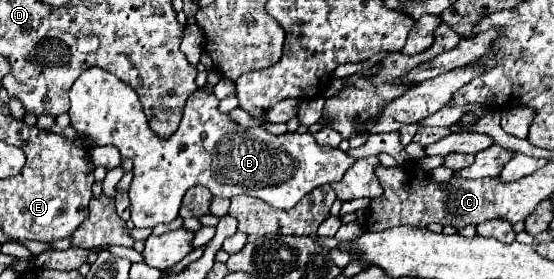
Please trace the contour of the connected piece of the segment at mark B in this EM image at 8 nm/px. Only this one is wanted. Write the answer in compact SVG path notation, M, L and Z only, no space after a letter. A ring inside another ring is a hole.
M93 66L73 84L69 116L71 126L93 146L115 146L123 158L133 162L129 198L135 228L155 228L161 222L173 222L191 186L207 186L219 198L247 194L265 200L273 208L289 210L313 188L339 182L355 162L353 156L339 148L319 146L309 132L271 136L263 128L245 130L219 112L217 106L219 100L213 94L193 92L177 132L161 140L151 132L135 90L111 72ZM223 152L225 156L221 156Z

